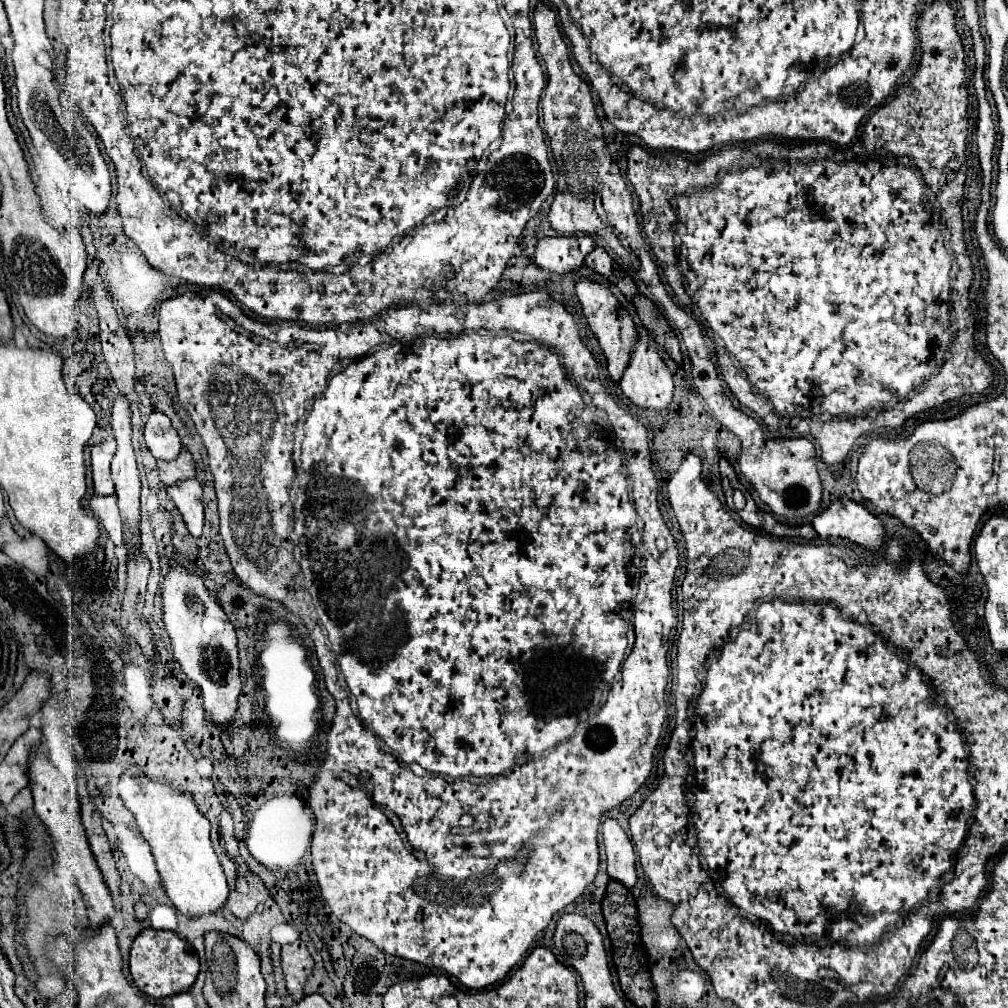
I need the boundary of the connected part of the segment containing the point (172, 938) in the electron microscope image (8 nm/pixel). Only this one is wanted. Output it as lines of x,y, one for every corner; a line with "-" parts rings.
142,930
130,950
130,974
134,978
134,984
138,990
152,998
166,998
180,992
186,992
196,976
198,976
198,958
192,950
192,946
182,940
176,932
170,930

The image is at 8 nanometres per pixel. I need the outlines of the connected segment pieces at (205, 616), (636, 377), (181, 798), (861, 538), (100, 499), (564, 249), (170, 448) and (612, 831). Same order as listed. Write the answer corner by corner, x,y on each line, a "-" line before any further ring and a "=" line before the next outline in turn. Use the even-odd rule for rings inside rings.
178,564
170,568
162,582
162,609
170,646
178,664
182,666
182,672
202,688
208,720
220,728
226,728
236,712
236,700
242,690
234,626
216,598
208,592
202,578
=
638,338
636,340
636,350
632,352
632,360
624,372
624,378
620,382
620,388
624,392
624,396
640,406
640,408
648,408
648,410
664,410
670,402
672,402
672,394
674,394
674,384
672,384
672,372
668,370
668,366
664,364
664,360
658,354
658,348
654,344
652,338
=
136,766
126,770
118,784
118,792
126,808
136,816
144,840
152,848
164,890
172,904
190,918
220,910
228,900
228,884
210,842
210,822
198,810
192,796
150,782
=
846,496
834,500
822,514
818,514
812,520
812,526
822,538
848,538
868,550
878,550
884,544
882,522
=
92,496
90,498
90,512
98,518
98,522
106,528
110,540
120,546
122,540
122,522
118,514
118,504
116,496
=
556,236
542,238
536,246
536,264
544,270
556,274
578,272
584,258
594,250
594,240
590,236
=
152,412
144,424
144,440
154,458
158,460
174,460
180,450
180,438
170,424
170,418
162,412
=
616,820
604,822
604,848
608,858
608,876
626,888
636,886
636,870
634,870
634,848
626,832
620,828

